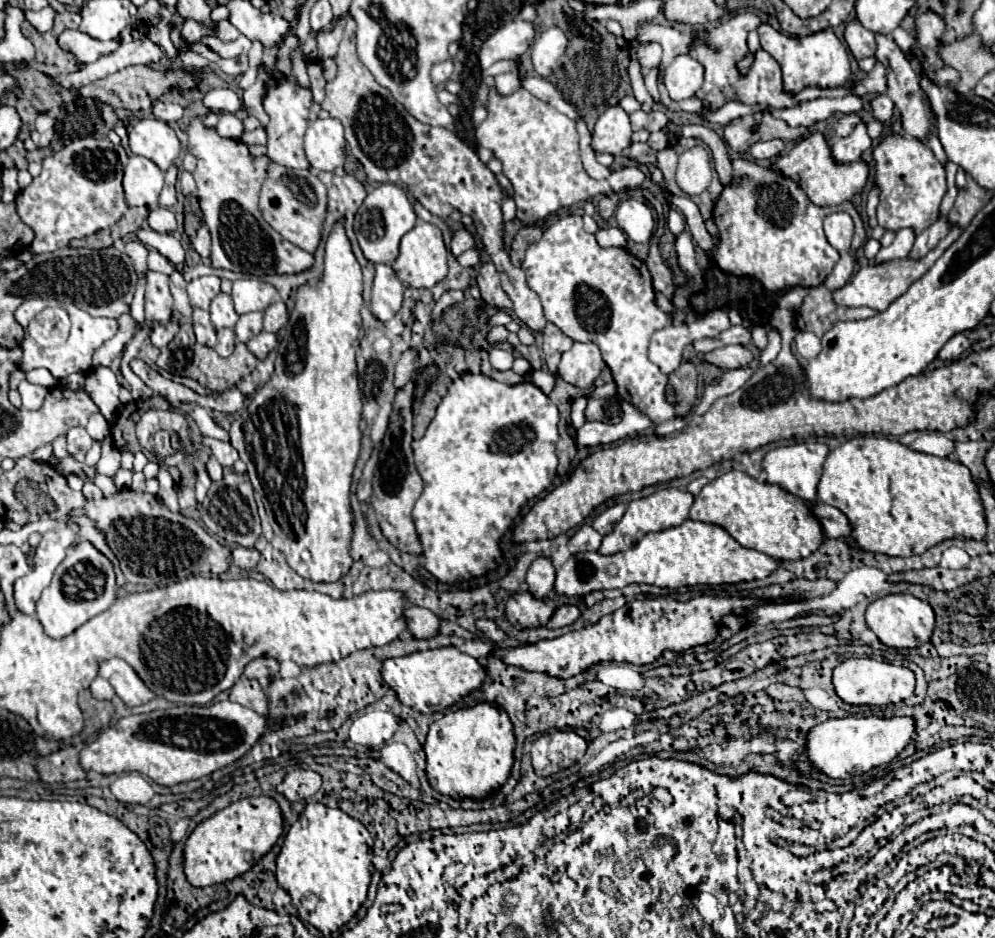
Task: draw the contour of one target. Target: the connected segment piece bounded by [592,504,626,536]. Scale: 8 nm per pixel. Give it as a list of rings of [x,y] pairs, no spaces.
[[[614,504],[614,506],[610,506],[608,510],[604,510],[604,512],[592,522],[592,528],[594,528],[596,532],[600,532],[602,536],[606,536],[606,534],[610,534],[610,530],[614,530],[614,524],[622,518],[624,512],[626,512],[626,506],[624,506],[624,504]]]

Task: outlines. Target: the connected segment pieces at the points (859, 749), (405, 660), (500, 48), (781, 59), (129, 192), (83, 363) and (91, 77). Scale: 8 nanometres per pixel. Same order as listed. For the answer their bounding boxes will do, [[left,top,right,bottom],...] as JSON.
[[806,716,912,778],[382,646,486,714],[480,20,538,70],[758,24,850,94],[124,156,164,206],[20,306,118,378],[58,36,164,90]]

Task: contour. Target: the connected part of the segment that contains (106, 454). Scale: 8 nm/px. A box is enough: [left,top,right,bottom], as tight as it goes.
[96,438,120,478]

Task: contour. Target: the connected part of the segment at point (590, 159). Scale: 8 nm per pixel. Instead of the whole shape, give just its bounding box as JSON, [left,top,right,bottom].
[576,120,610,180]

